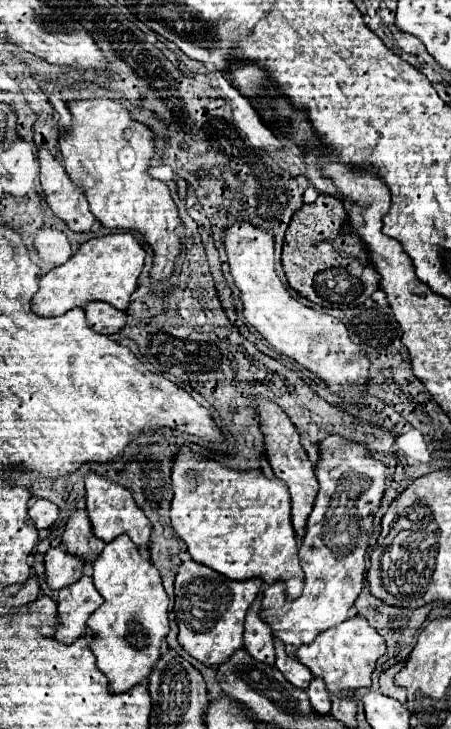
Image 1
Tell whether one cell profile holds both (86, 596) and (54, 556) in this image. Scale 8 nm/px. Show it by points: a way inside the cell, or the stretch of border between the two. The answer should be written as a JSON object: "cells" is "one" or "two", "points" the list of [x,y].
{"cells":"two","points":[[56,591],[60,590],[60,588],[65,588],[66,586],[73,584],[74,582],[76,582],[76,580],[79,580],[83,575],[90,574]]}

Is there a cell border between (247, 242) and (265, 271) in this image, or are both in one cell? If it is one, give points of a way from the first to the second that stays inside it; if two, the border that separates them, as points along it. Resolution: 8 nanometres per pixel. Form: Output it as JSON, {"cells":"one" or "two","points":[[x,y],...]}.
{"cells":"one","points":[[254,258]]}

